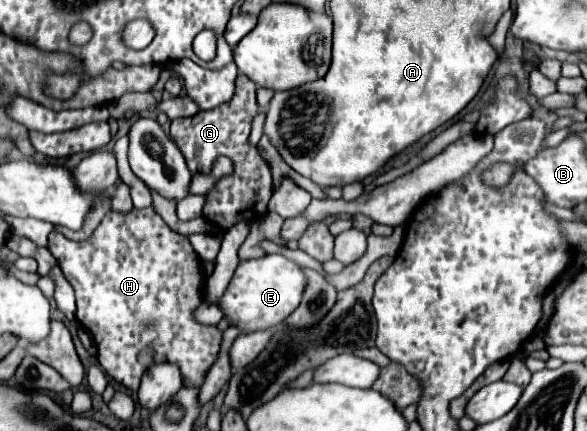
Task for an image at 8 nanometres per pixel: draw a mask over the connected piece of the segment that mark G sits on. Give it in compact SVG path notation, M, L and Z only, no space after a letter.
M237 77L237 91L231 101L211 109L211 111L199 111L193 117L183 117L171 121L171 137L185 155L187 167L197 173L209 173L213 169L213 163L217 157L225 155L233 161L233 173L219 179L217 187L207 193L207 205L205 205L205 219L211 223L217 223L223 229L233 227L239 221L257 221L267 211L267 203L273 195L273 183L271 183L271 171L269 165L261 159L257 153L257 147L247 143L247 137L251 133L251 123L259 111L257 99L255 99L257 85L245 77Z

